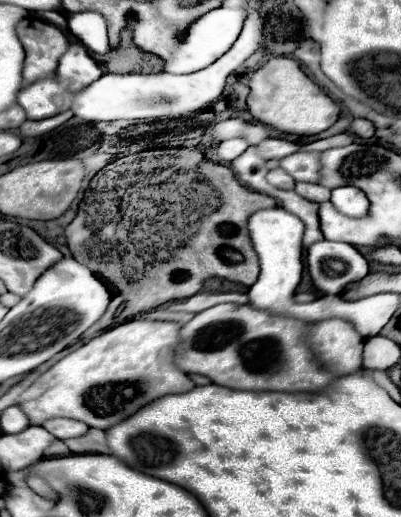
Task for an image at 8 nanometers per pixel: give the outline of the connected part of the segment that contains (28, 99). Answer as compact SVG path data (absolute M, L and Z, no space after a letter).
M70 42L66 54L62 56L60 60L60 68L56 72L54 78L46 78L46 80L38 80L26 88L22 88L18 92L18 104L24 108L28 120L44 120L44 118L50 118L58 112L64 112L68 110L70 106L70 100L72 100L72 94L78 92L80 88L86 88L90 82L98 80L102 76L102 70L98 66L98 62L88 54L88 50L80 44L80 42Z

